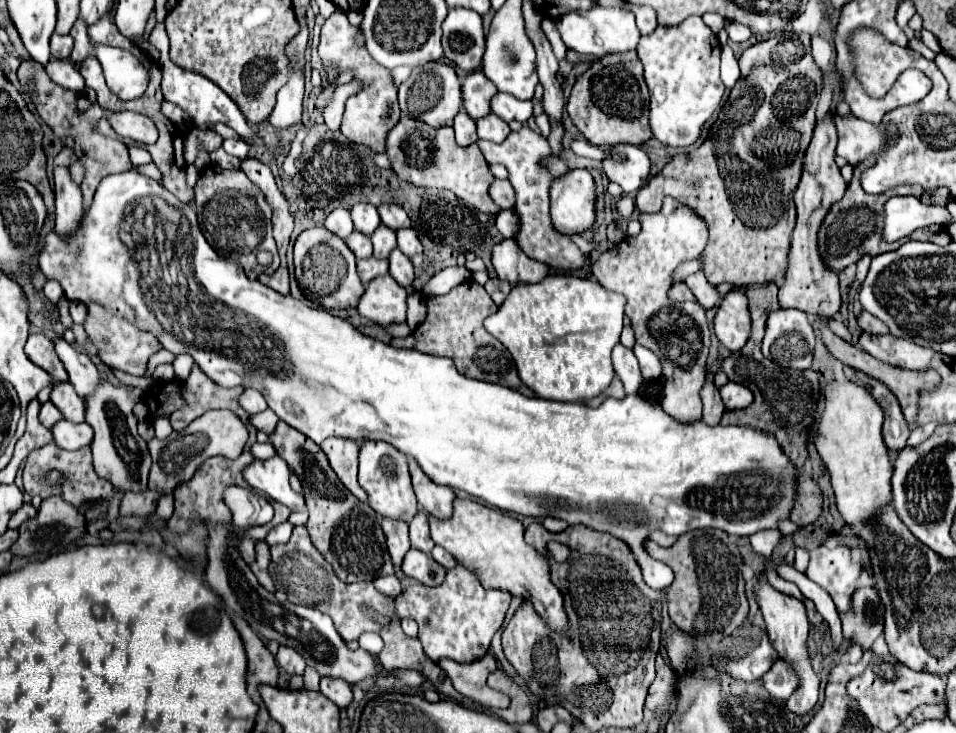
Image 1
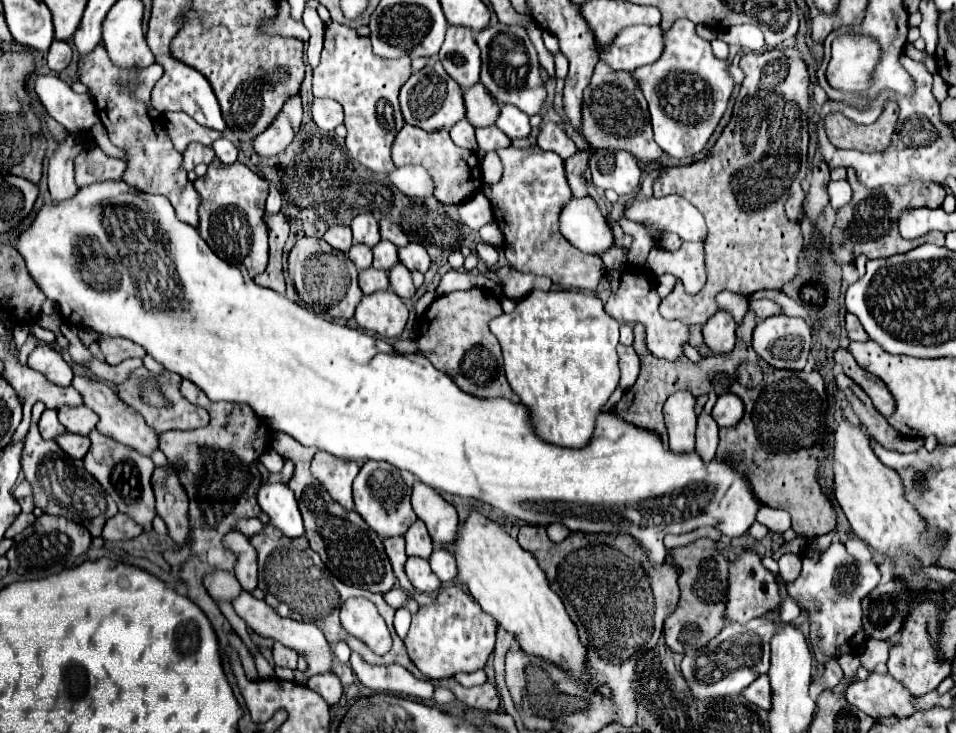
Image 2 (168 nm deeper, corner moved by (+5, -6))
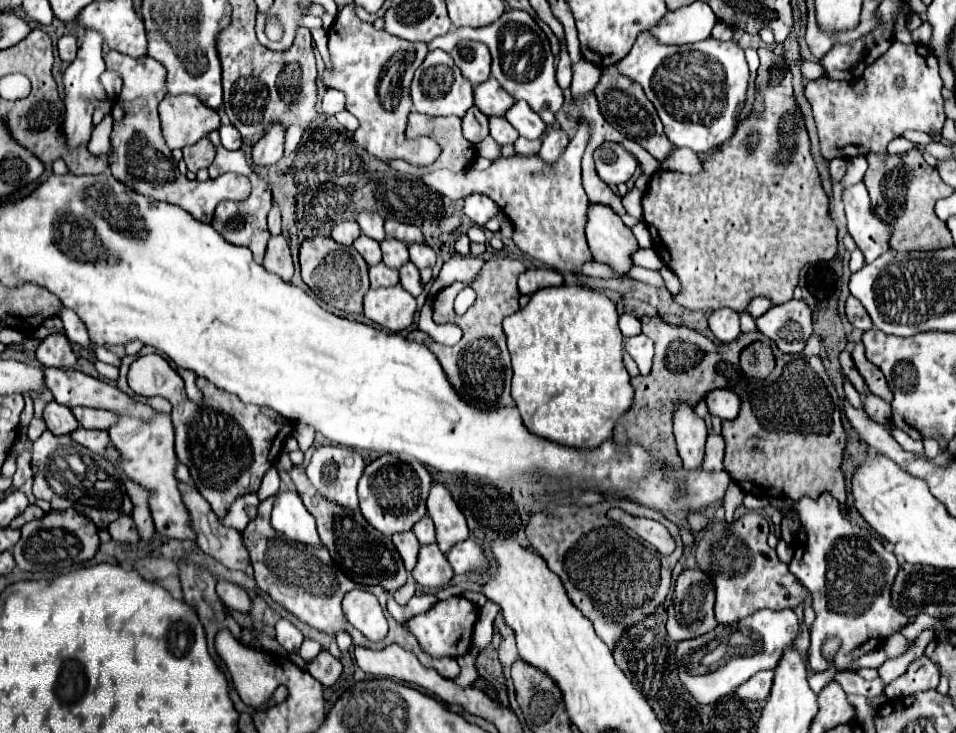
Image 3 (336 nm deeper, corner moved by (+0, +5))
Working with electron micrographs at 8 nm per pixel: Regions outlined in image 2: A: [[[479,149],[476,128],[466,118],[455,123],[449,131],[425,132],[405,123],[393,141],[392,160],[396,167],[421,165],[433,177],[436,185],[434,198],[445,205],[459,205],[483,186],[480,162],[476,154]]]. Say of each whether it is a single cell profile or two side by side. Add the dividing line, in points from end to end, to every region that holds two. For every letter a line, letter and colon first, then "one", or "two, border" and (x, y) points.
A: two, border (449, 131), (448, 134), (457, 145), (475, 153)

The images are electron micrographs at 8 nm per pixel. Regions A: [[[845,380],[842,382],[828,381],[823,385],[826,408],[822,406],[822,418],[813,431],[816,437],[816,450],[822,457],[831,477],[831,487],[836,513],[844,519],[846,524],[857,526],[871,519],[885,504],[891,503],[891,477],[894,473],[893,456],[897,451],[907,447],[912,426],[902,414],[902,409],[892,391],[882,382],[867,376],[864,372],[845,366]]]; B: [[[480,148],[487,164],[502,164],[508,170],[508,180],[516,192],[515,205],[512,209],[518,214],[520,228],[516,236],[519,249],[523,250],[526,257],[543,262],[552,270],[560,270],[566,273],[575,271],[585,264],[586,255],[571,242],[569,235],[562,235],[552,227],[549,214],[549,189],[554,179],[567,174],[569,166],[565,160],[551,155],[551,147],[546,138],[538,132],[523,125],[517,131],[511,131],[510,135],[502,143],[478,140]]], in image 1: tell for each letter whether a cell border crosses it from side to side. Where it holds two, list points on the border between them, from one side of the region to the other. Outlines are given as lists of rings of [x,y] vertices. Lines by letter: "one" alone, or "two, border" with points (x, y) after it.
A: two, border (846, 379), (862, 385), (881, 407), (883, 418), (881, 436), (888, 451), (892, 454)
B: two, border (551, 155), (547, 156), (541, 163), (555, 178)

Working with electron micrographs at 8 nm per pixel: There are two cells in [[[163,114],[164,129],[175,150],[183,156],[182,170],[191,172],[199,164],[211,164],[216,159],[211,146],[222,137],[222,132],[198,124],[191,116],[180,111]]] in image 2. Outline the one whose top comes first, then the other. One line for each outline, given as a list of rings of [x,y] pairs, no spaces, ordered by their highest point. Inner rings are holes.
[[[169,111],[162,114],[167,136],[175,150],[182,155],[191,143],[198,142],[204,146],[212,146],[213,141],[222,137],[222,132],[201,126],[185,112]]]
[[[198,142],[191,143],[189,147],[186,147],[183,156],[183,162],[181,164],[182,170],[191,172],[195,166],[199,164],[211,164],[213,159],[216,159],[215,152],[211,146],[204,146]]]

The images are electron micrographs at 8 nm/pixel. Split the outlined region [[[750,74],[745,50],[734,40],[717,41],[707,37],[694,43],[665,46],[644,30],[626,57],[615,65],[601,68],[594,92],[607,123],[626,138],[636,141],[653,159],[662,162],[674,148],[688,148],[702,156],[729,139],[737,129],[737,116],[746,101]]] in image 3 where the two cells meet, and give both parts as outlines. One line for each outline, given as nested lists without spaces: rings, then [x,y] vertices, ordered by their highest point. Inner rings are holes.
[[[648,30],[639,33],[626,54],[617,63],[620,73],[639,83],[646,97],[660,116],[664,133],[675,148],[688,148],[700,156],[713,152],[729,139],[737,129],[737,116],[743,110],[749,85],[749,65],[745,50],[734,40],[717,41],[707,37],[703,41],[684,45],[665,46],[658,44]]]
[[[617,64],[601,68],[600,79],[594,90],[600,112],[607,123],[641,145],[653,159],[662,162],[675,148],[664,133],[662,122],[654,105],[646,97],[644,90],[636,81],[620,73]]]

